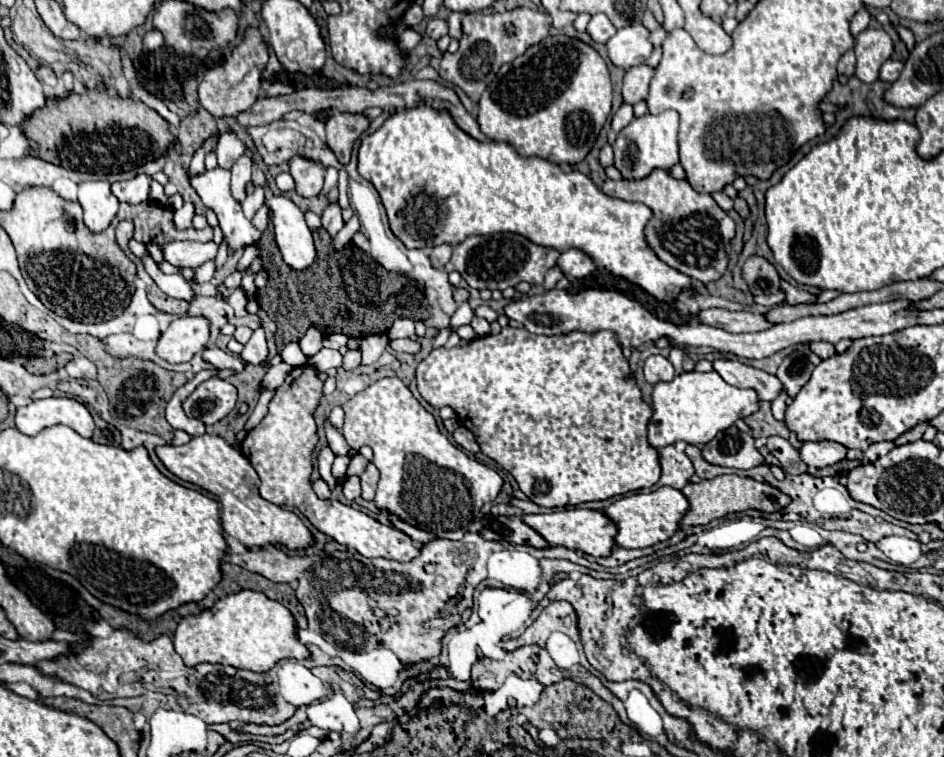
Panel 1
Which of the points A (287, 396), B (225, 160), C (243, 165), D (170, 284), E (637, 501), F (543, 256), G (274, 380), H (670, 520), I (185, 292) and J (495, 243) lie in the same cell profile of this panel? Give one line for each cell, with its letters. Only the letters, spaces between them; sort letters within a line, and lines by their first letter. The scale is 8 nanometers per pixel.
A
B
C
D I
E H
F J
G

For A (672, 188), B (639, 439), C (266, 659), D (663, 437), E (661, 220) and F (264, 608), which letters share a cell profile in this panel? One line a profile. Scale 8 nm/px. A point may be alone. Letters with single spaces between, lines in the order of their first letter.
A E
B
C F
D

